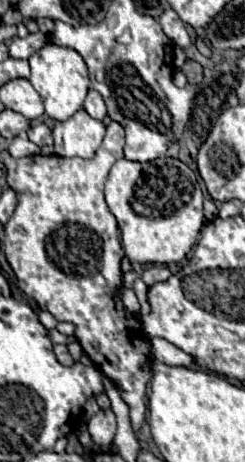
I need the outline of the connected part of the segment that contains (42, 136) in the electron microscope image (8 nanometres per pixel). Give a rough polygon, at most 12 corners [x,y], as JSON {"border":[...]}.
{"border":[[42,123],[28,131],[38,147],[52,145],[52,131]]}

